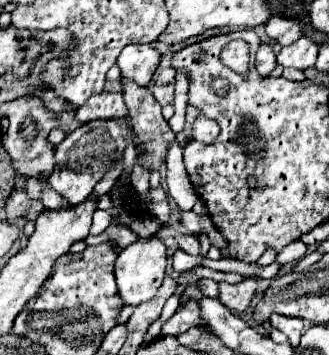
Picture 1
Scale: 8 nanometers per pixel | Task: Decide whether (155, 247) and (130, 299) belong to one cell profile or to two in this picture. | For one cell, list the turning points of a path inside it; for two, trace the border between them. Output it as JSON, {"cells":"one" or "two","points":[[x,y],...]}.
{"cells":"one","points":[[143,272]]}

